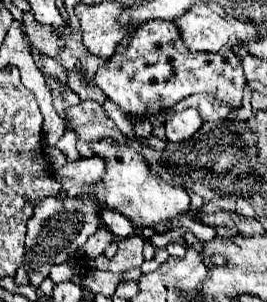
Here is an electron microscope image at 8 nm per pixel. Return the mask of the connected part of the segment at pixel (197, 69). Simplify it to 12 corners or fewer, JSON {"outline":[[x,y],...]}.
{"outline":[[148,21],[98,69],[124,115],[206,91],[238,109],[246,77],[226,47],[192,53]]}

